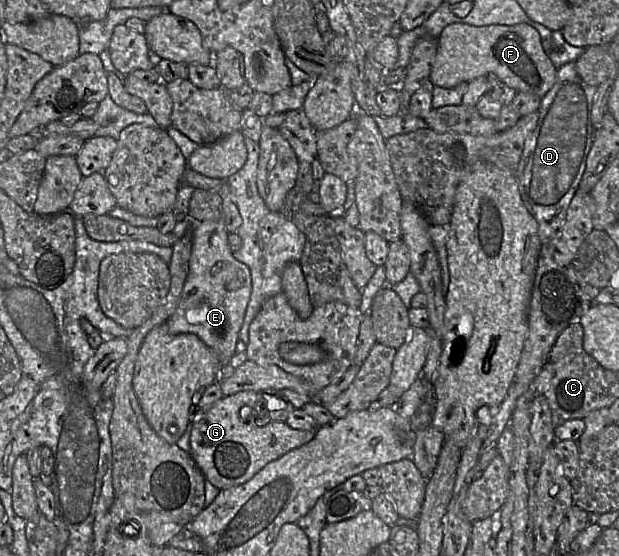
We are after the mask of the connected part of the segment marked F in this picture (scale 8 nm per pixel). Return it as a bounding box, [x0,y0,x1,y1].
[429,23,557,99]

